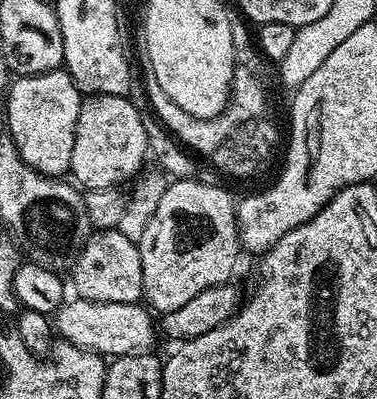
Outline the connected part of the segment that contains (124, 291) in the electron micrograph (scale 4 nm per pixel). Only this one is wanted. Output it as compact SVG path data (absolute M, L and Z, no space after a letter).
M118 228L92 232L74 261L71 281L82 300L97 303L139 303L144 300L139 246Z

